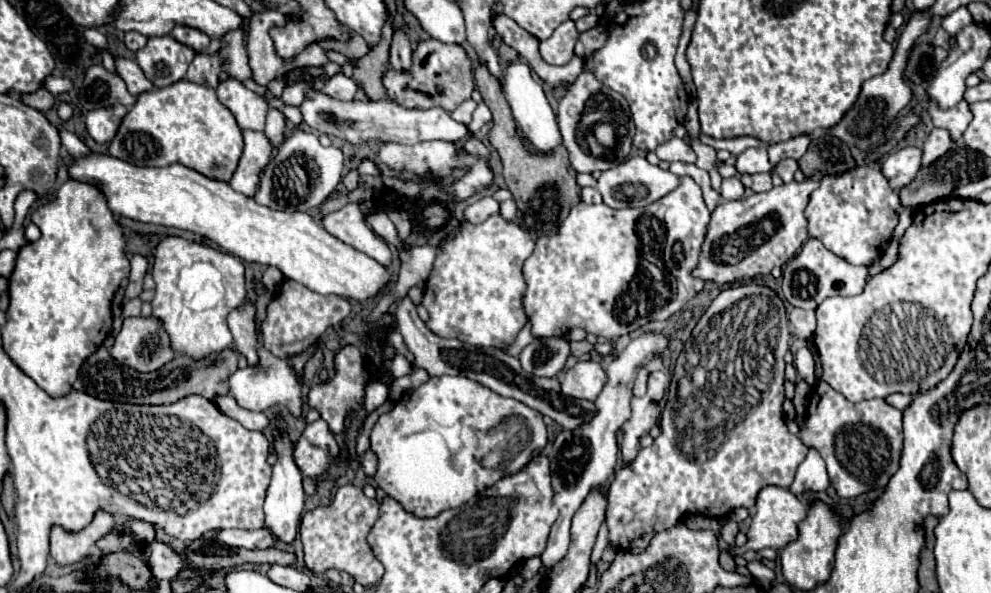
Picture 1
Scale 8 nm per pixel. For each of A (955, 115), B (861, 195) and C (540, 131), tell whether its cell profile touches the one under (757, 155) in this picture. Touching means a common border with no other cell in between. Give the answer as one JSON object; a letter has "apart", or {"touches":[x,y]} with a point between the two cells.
{"A":"apart","B":"apart","C":"apart"}

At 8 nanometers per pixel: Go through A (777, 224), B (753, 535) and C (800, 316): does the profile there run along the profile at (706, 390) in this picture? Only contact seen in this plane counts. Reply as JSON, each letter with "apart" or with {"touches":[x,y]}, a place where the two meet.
{"A":{"touches":[738,282]},"B":{"touches":[764,487]},"C":{"touches":[789,321]}}

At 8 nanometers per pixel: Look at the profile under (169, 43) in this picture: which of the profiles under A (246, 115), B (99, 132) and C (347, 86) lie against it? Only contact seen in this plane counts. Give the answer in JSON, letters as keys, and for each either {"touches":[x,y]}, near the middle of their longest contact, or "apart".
{"A":"apart","B":"apart","C":"apart"}

